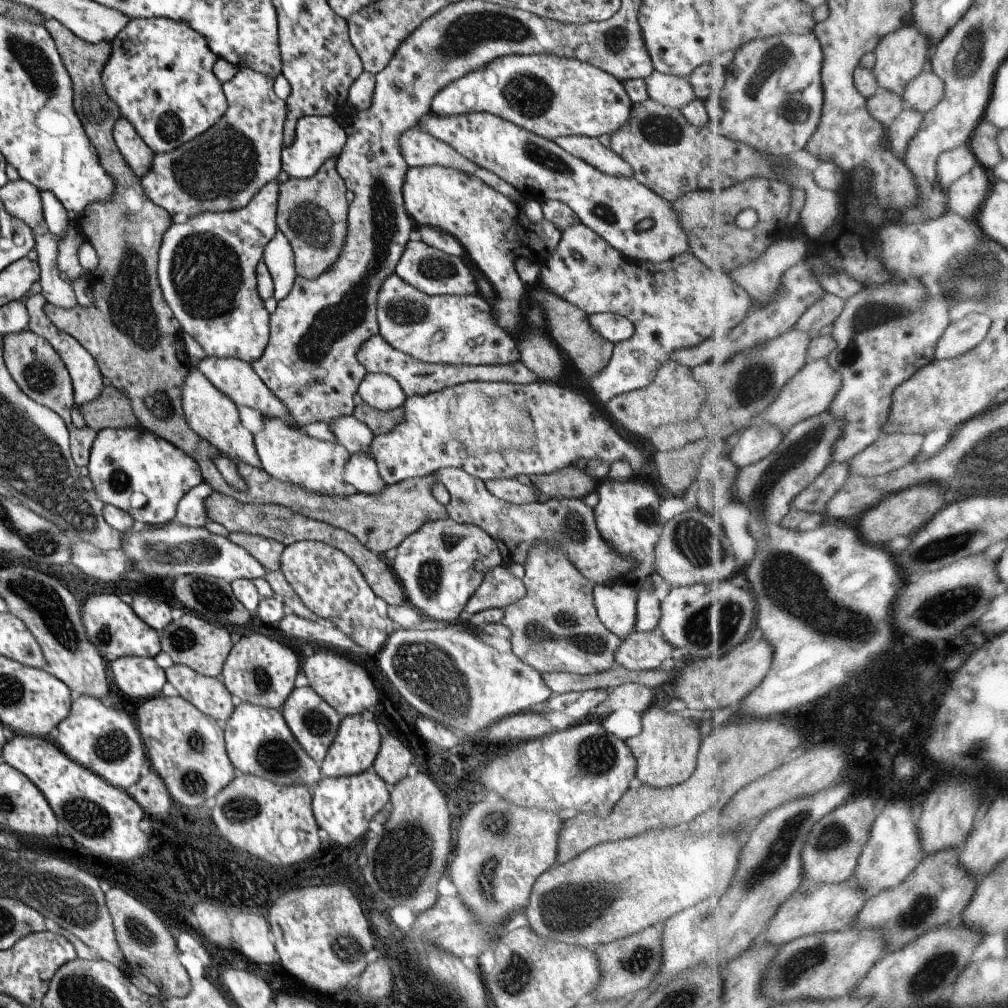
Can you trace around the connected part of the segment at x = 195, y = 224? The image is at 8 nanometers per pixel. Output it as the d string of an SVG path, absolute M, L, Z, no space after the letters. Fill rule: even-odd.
M278 179L269 182L257 192L252 200L244 207L233 211L206 211L197 214L195 217L187 218L187 221L174 223L168 227L162 237L162 244L159 248L159 257L157 262L157 273L159 285L168 306L172 309L177 321L181 324L183 333L188 333L204 350L208 357L236 357L240 360L253 363L258 360L269 341L269 313L264 307L264 301L260 298L257 289L256 269L260 261L263 260L265 246L279 229L276 224L277 202L279 201L279 182Z

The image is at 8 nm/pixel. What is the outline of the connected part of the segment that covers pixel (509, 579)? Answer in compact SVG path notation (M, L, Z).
M495 566L484 573L480 586L468 599L465 611L473 615L486 609L503 610L524 595L524 583L506 566Z

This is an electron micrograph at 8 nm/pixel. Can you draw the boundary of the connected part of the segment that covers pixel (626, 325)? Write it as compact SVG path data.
M590 313L587 321L596 334L614 344L626 341L634 332L634 324L618 313Z

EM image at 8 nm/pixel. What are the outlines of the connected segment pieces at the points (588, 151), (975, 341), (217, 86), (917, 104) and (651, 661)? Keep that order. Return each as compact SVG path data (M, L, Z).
M568 135L560 136L554 139L556 144L559 144L566 152L569 152L575 157L585 160L590 166L597 168L600 172L613 177L633 177L631 166L621 156L618 156L613 150L604 146L597 137L589 137L584 135Z
M970 315L951 325L939 340L937 360L952 360L974 350L986 340L993 322L990 316Z
M168 17L130 19L111 43L112 50L101 75L109 97L156 153L169 153L213 127L227 109L227 98L221 83L213 73L217 56L208 41L187 22Z
M924 71L911 82L904 97L908 106L917 108L928 116L944 100L946 91L947 84L936 71Z
M656 629L643 633L632 630L626 638L620 641L619 648L615 652L615 664L627 672L658 670L671 665L670 654L675 650L676 648L664 640L663 635L660 635Z

